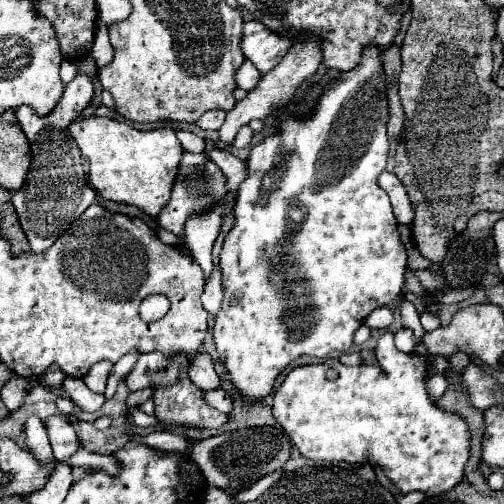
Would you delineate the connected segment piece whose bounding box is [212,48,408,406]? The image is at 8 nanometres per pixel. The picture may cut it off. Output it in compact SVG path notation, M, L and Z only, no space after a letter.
M366 48L362 62L352 68L346 74L340 74L322 94L314 114L310 118L298 120L292 116L288 110L280 112L276 116L276 124L280 128L278 134L266 136L258 146L252 148L250 158L248 158L248 180L240 184L240 192L234 204L236 212L236 224L234 228L226 234L222 254L220 254L220 266L222 266L222 276L224 276L224 298L222 298L222 308L214 318L214 346L218 356L224 362L226 374L230 384L240 392L242 400L252 406L256 402L262 402L272 386L278 374L284 372L284 368L300 358L300 356L316 356L316 358L326 358L330 352L348 352L354 344L354 332L364 324L366 316L380 308L386 306L390 310L396 310L400 306L400 300L404 300L404 276L408 270L406 264L406 250L400 242L398 236L398 224L392 214L390 198L388 194L378 186L378 176L386 168L388 160L388 136L386 136L386 122L388 122L388 100L386 100L386 76L380 64L382 52L378 48Z

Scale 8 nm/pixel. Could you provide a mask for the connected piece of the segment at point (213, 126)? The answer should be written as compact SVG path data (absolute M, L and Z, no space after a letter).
M208 110L208 112L196 122L196 126L202 128L202 130L218 130L218 128L222 126L222 122L224 122L224 116L226 116L224 110Z

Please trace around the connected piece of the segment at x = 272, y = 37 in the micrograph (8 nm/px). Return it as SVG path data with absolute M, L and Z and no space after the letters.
M248 20L244 22L240 48L244 58L250 60L262 74L266 74L276 64L280 64L280 60L292 48L292 42L288 38L276 36L274 32L268 32L268 28L264 28L258 20Z

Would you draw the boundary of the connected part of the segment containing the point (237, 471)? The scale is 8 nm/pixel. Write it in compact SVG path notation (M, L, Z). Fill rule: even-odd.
M272 426L242 428L242 430L222 432L222 434L214 436L214 438L200 440L193 447L188 446L183 436L166 430L155 431L149 434L149 437L132 434L131 441L142 442L152 448L166 451L179 450L190 452L192 460L202 470L206 482L210 486L218 486L218 488L250 486L256 478L282 468L286 464L286 460L290 458L290 440L288 440L288 436L282 434L280 430L272 428Z

